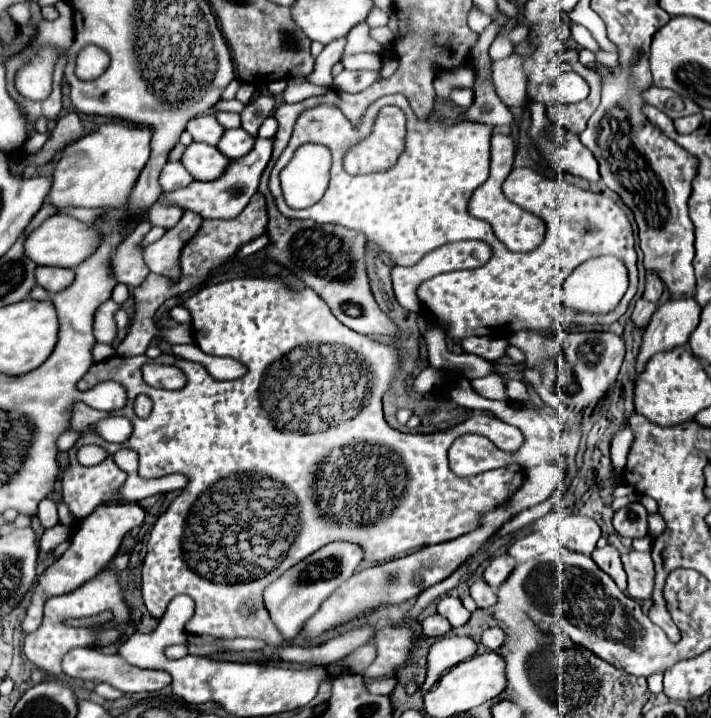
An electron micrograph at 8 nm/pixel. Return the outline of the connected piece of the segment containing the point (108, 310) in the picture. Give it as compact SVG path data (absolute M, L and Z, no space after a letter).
M113 300L103 302L93 316L93 336L97 342L107 342L111 344L111 340L115 338L117 326L115 326L115 310L119 310L119 304L115 304Z

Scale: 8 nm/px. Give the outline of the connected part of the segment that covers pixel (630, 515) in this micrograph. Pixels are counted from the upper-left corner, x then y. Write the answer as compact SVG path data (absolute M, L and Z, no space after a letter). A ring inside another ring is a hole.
M633 502L613 516L613 526L623 538L645 538L649 534L647 524L647 510L641 506L641 502Z

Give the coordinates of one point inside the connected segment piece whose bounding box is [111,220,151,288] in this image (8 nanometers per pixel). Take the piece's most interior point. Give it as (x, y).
(128, 267)

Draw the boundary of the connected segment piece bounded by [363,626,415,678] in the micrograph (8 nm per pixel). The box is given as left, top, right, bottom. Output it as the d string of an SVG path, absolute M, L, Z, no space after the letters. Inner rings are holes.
M389 626L379 632L375 640L379 652L375 662L365 670L365 678L379 678L401 666L409 654L409 648L415 642L415 634L413 630L409 630L409 626Z

